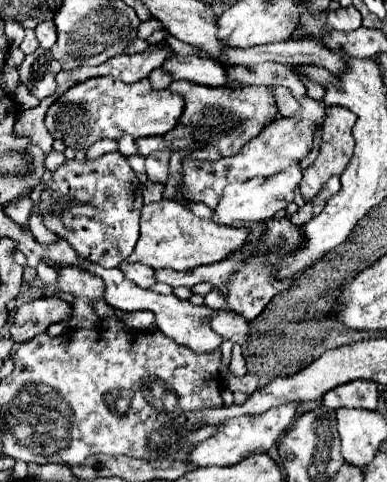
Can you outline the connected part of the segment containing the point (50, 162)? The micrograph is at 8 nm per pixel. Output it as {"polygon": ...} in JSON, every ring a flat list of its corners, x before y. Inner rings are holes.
{"polygon":[[52,150,45,159,45,167,51,172,55,172,56,169,65,161,65,156,62,152]]}

